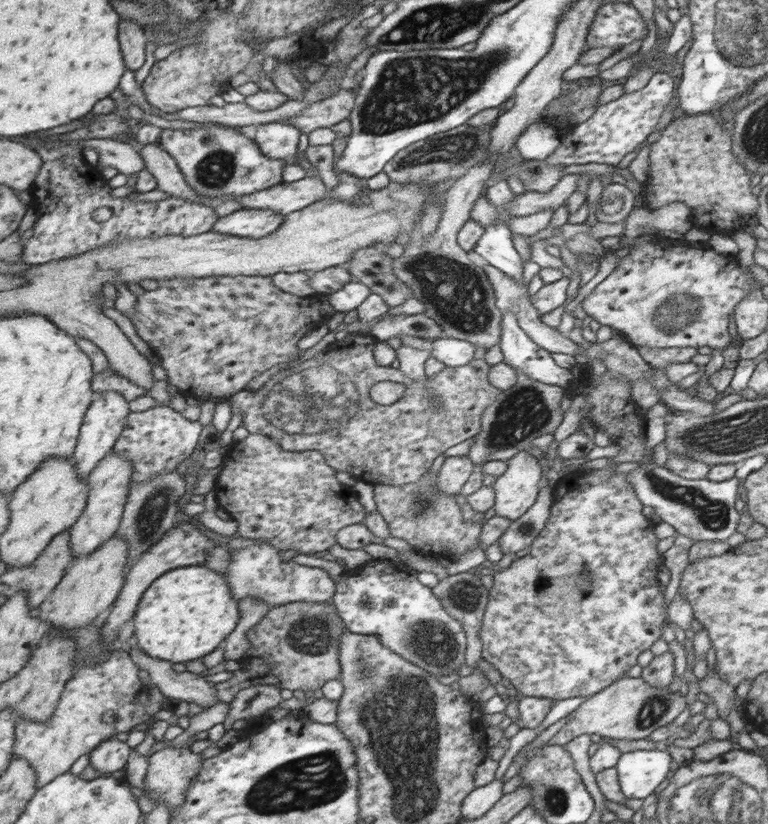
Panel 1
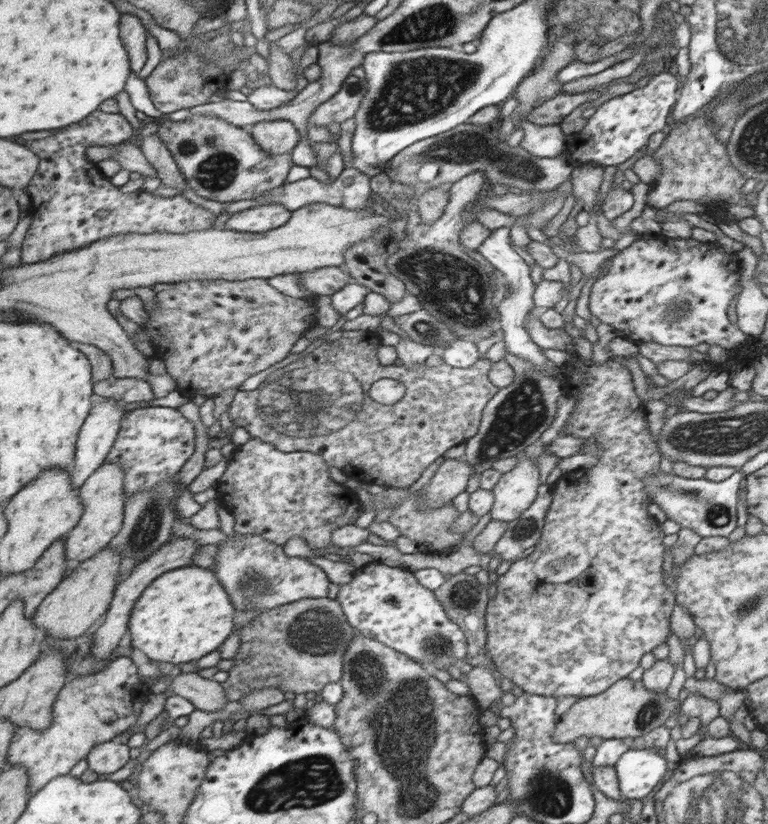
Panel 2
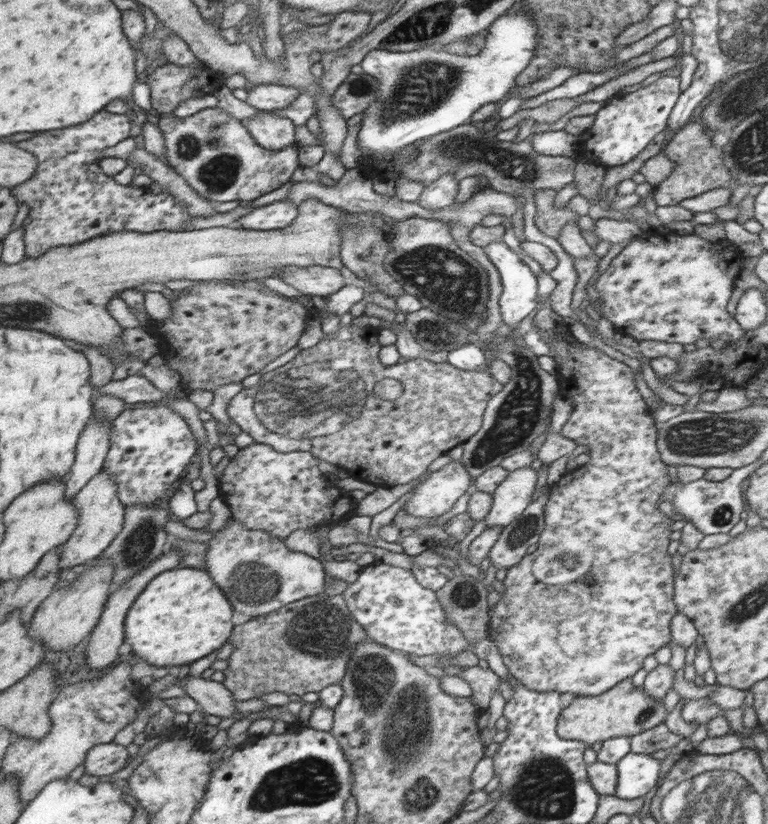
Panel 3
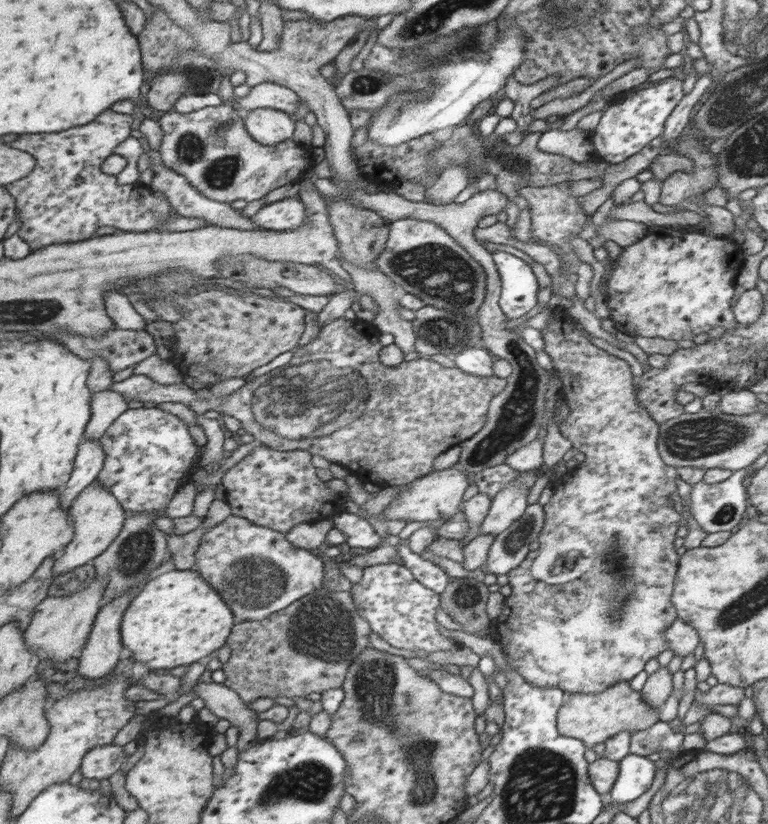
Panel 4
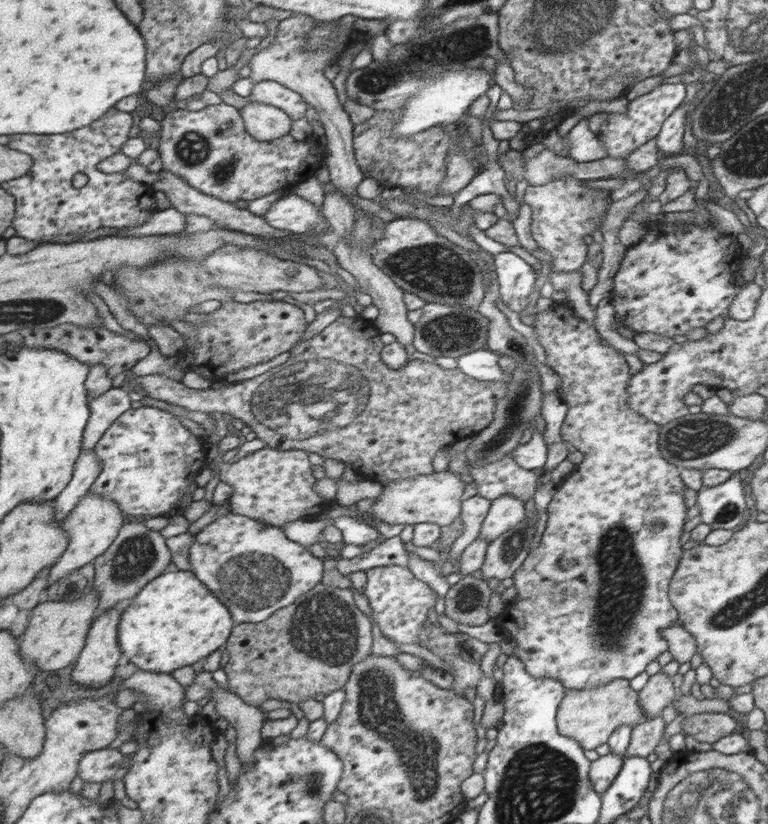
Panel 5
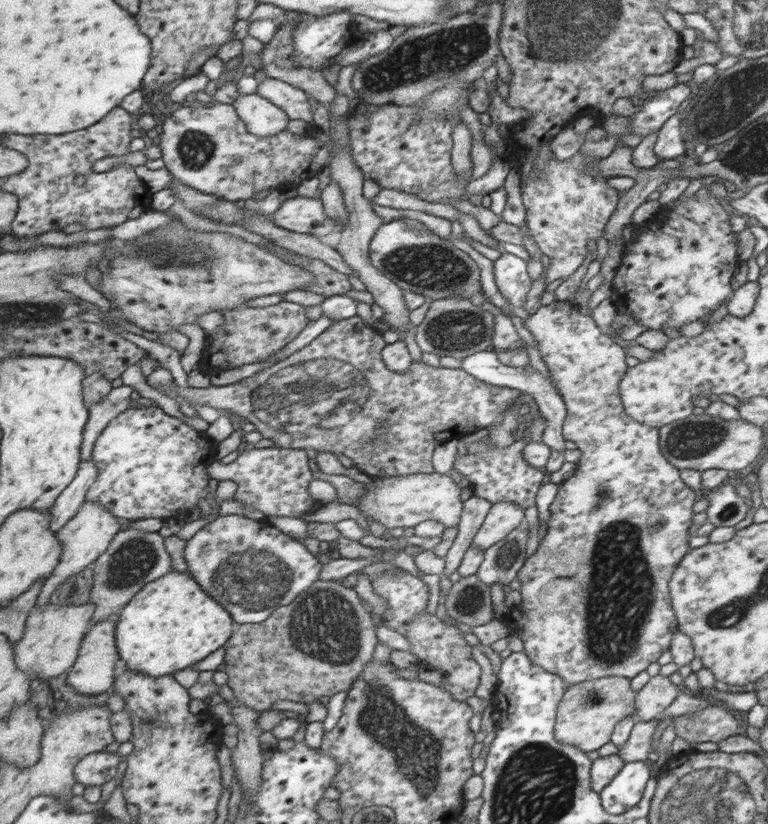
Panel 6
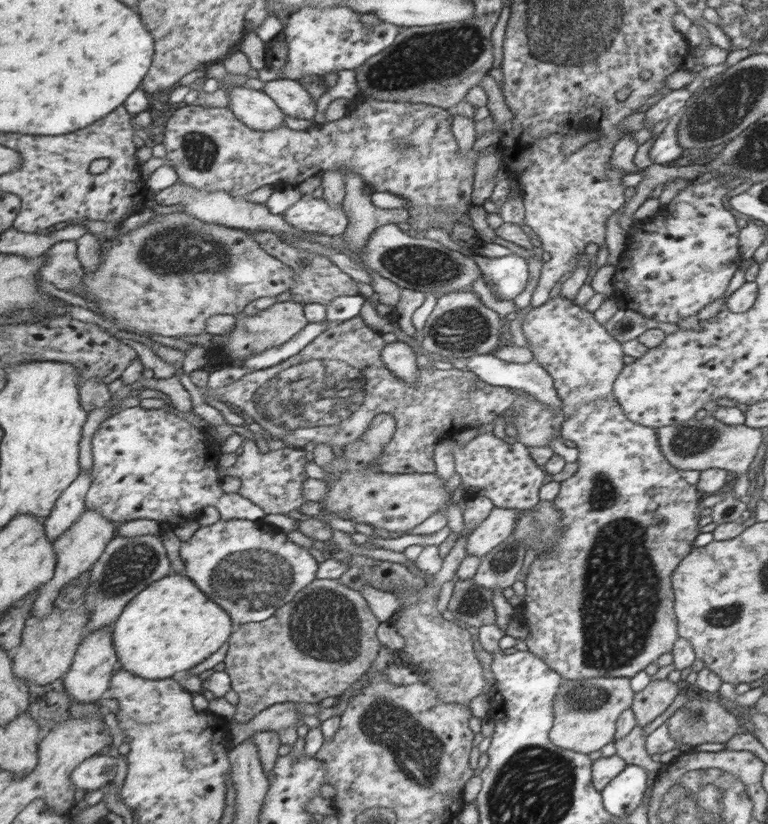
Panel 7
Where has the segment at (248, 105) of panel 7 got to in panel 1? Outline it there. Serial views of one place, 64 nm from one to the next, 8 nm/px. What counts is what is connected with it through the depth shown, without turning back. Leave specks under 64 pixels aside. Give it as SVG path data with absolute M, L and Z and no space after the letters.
M275 121L259 125L254 140L265 156L291 161L299 150L301 133L292 124Z

